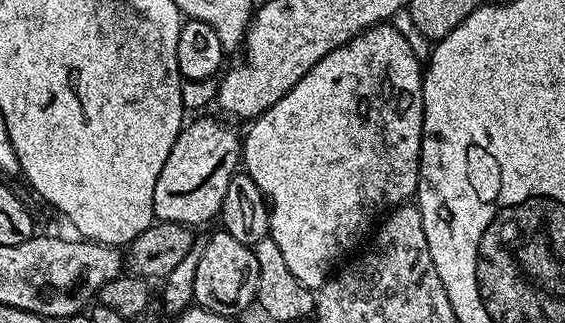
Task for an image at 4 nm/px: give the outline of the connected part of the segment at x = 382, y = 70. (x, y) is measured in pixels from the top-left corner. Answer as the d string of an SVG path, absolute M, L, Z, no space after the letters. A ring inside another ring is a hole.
M392 23L376 24L374 28L359 33L355 39L349 40L343 46L331 50L331 54L324 56L284 98L275 102L250 123L253 125L250 126L249 133L247 131L244 133L243 168L255 182L255 186L259 186L259 190L269 203L269 236L275 242L275 246L279 246L279 251L282 252L287 267L291 269L291 274L295 274L295 278L303 286L314 290L321 288L334 271L333 263L341 259L344 261L354 251L352 248L361 239L362 241L366 239L367 233L374 227L375 221L382 213L414 199L421 165L421 135L425 109L421 89L422 75L422 61L413 53L403 34L399 34L399 30L395 30Z

